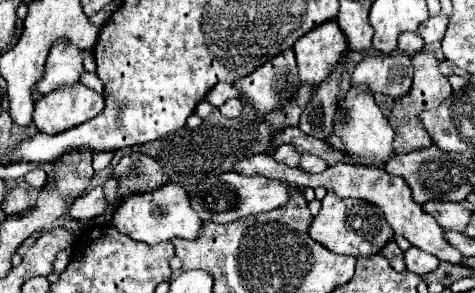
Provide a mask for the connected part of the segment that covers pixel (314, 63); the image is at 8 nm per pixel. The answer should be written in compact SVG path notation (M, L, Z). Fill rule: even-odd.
M336 19L322 23L308 35L302 35L294 43L298 61L298 75L304 83L322 83L332 67L342 59L348 43L340 31Z

